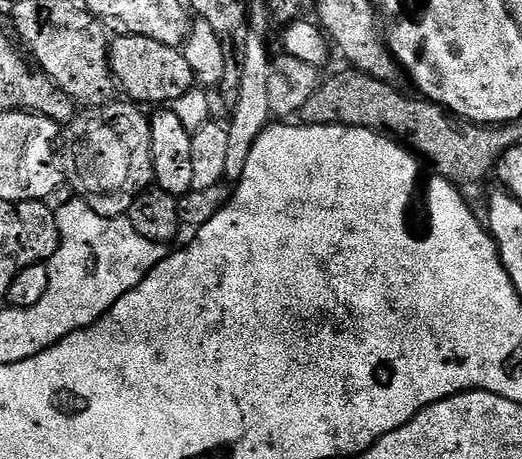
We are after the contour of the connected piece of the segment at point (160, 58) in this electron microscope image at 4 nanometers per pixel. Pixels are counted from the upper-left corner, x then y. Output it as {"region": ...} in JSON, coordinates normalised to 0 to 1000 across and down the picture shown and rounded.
{"region":[[[266,76],[215,83],[209,100],[209,150],[216,157],[218,179],[228,187],[230,200],[234,194],[247,209],[241,214],[249,222],[268,224],[272,231],[308,233],[374,194],[366,137],[358,137],[345,105],[297,94],[297,85],[274,85]]]}

